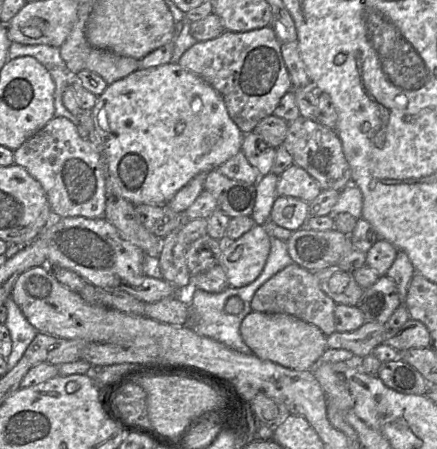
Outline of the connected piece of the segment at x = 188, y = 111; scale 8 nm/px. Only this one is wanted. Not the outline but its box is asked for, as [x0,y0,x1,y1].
[91,63,244,205]

